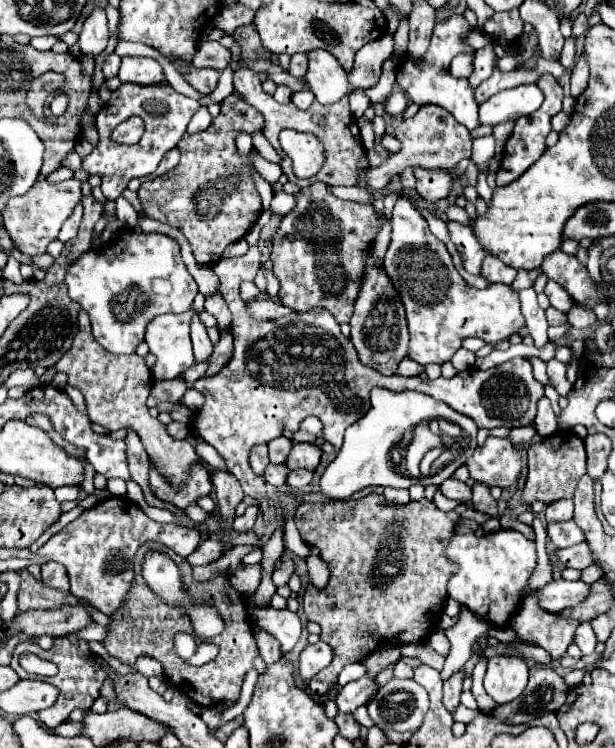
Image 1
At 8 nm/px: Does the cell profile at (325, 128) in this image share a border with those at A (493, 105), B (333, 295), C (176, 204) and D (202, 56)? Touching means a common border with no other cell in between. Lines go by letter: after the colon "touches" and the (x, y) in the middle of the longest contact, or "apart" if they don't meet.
A: apart
B: touches (314, 182)
C: touches (256, 111)
D: touches (231, 56)

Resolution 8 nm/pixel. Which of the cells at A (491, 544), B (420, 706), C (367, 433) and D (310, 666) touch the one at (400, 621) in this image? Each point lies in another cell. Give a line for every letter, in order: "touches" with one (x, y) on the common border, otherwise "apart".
A: touches (452, 561)
B: apart
C: touches (338, 499)
D: touches (330, 660)

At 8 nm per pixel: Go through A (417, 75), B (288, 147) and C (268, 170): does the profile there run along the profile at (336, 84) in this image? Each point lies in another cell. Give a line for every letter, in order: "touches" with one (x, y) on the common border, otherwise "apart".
A: apart
B: apart
C: apart

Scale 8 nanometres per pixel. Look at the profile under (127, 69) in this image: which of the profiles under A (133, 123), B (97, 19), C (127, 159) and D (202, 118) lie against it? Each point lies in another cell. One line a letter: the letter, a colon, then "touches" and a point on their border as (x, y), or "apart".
A: apart
B: apart
C: touches (144, 84)
D: apart

